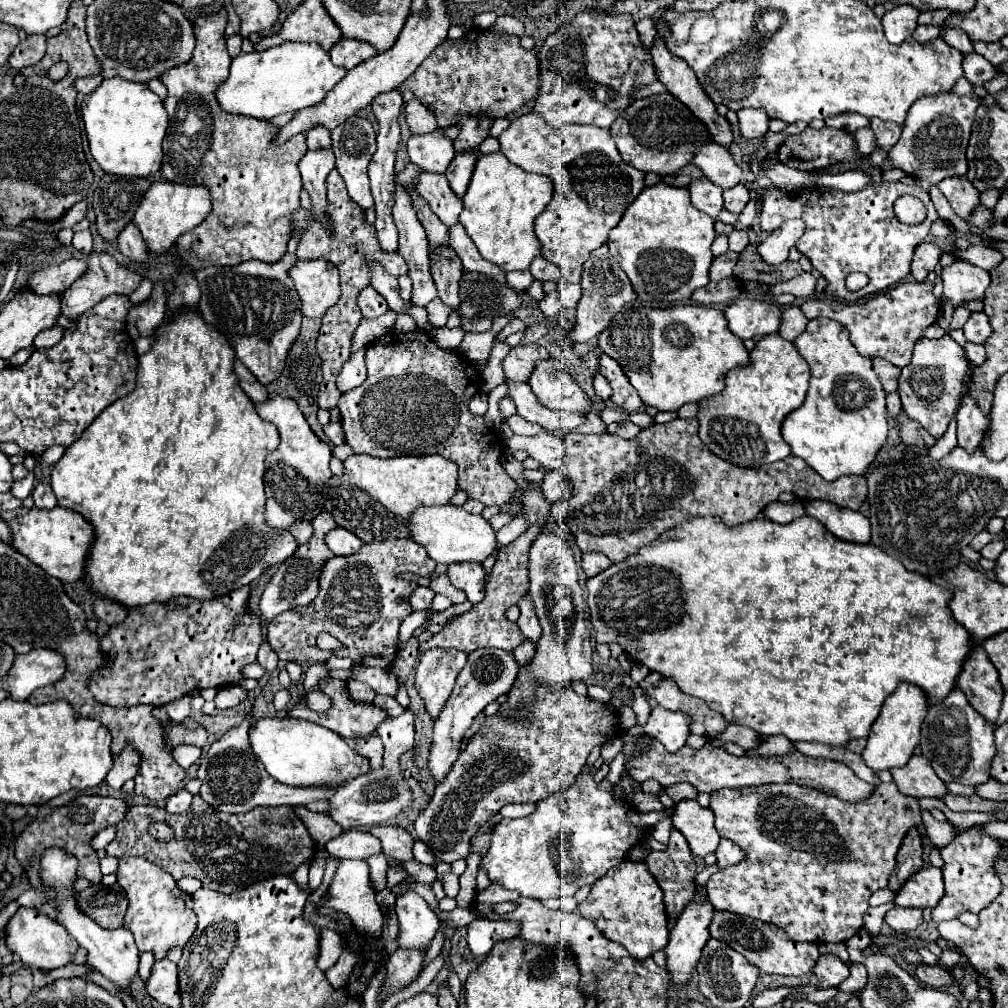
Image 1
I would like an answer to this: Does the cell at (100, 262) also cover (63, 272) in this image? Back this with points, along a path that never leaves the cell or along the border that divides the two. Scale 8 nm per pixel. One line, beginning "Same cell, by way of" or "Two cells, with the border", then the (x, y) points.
Two cells, with the border (63, 294), (72, 283), (75, 283), (84, 275), (85, 268), (87, 268), (85, 257)

